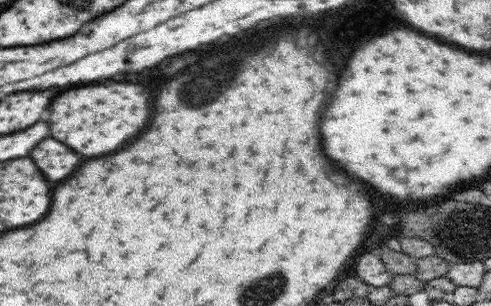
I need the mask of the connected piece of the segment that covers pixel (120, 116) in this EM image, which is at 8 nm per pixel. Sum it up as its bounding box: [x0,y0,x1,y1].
[49,83,151,157]

